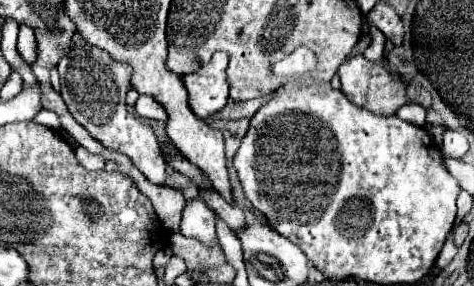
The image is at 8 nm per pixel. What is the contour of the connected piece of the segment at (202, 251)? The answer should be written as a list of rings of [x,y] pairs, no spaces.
[[[179,232],[171,236],[172,253],[180,255],[188,267],[214,267],[216,263],[224,263],[224,251],[220,243],[206,245],[197,239],[179,236]]]

